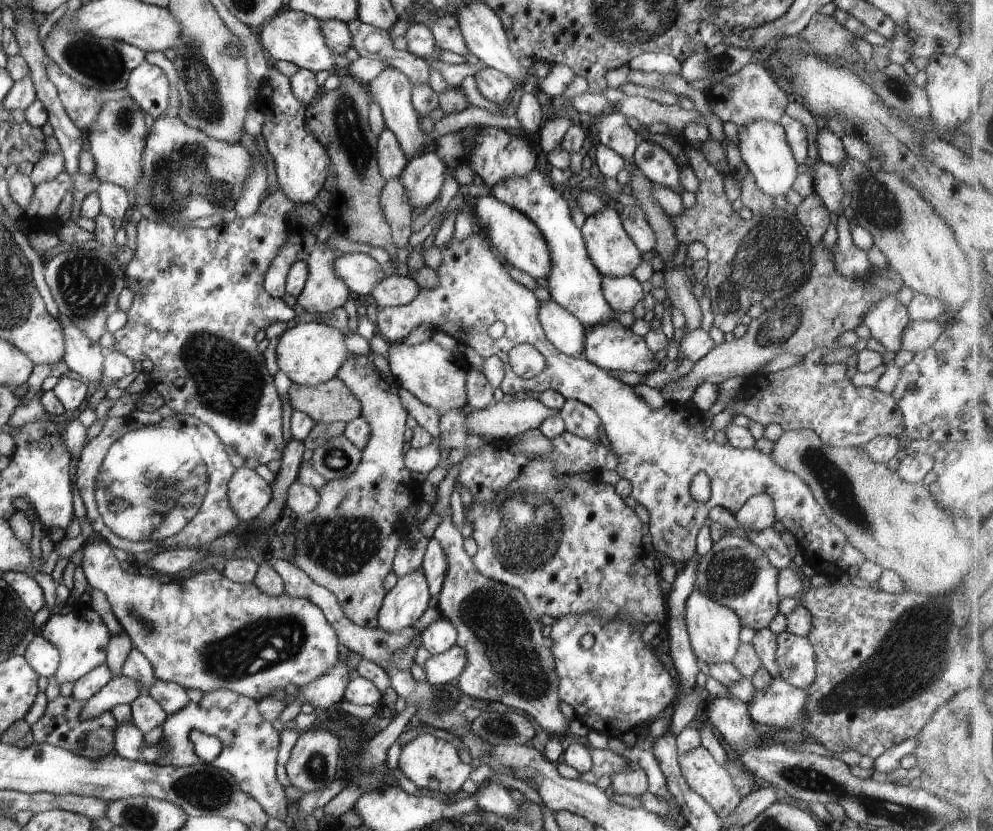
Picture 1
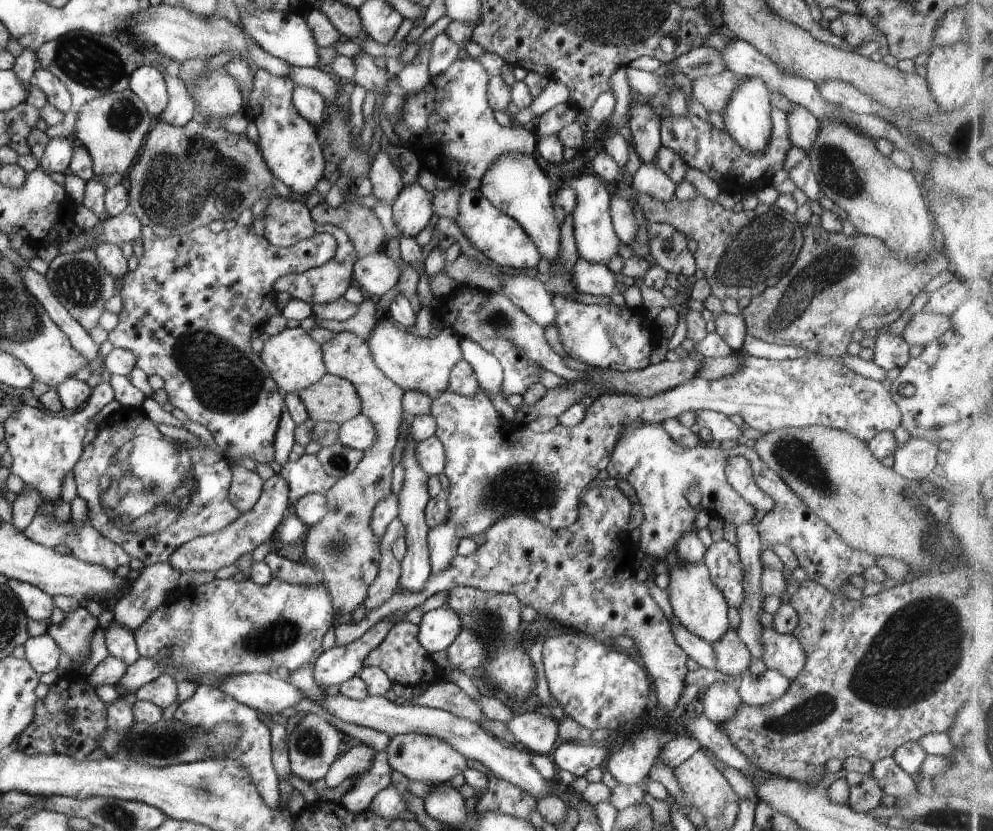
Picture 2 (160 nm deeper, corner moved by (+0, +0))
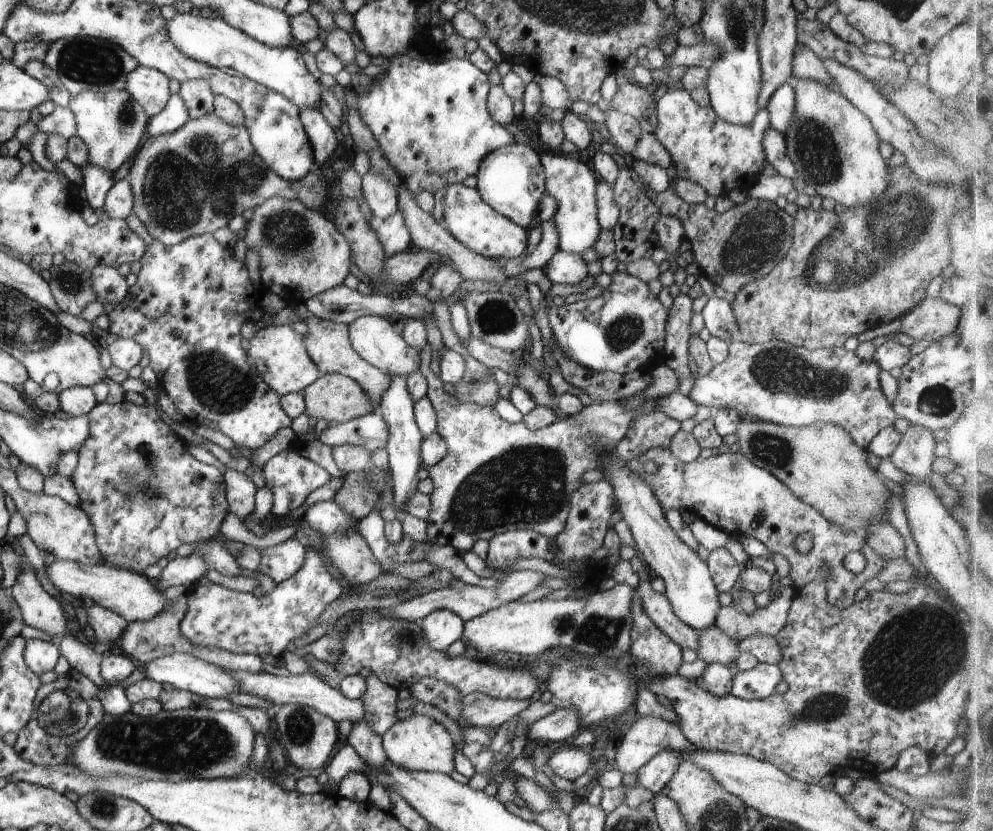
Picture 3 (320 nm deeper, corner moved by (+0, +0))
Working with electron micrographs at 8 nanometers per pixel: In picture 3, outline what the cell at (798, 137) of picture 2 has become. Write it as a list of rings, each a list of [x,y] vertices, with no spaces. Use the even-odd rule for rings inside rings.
[[[784,83],[772,93],[765,106],[771,126],[783,134],[791,123],[794,107],[795,93],[793,88],[788,83]]]

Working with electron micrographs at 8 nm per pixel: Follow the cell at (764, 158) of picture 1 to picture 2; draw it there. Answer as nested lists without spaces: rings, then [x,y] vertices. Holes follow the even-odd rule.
[[[746,77],[739,82],[736,90],[733,90],[727,105],[724,107],[725,112],[721,116],[724,121],[724,128],[732,135],[735,142],[749,153],[764,152],[768,146],[772,134],[771,112],[773,106],[771,105],[771,93],[762,77]]]

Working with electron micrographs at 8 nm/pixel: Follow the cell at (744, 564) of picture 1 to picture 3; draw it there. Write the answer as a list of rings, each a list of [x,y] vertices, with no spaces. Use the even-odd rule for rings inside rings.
[[[724,547],[711,551],[706,564],[709,566],[712,580],[720,592],[731,592],[738,584],[742,567]]]

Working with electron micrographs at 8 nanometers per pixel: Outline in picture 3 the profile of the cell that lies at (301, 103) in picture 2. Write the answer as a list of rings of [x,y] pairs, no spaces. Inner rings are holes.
[[[300,109],[300,122],[303,124],[315,168],[324,168],[324,165],[332,154],[336,152],[339,134],[331,127],[331,124],[316,109]]]

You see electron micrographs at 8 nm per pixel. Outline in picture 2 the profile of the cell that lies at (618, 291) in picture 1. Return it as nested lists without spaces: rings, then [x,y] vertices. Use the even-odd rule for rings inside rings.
[[[578,257],[573,266],[573,282],[578,293],[609,296],[616,289],[614,274],[606,265]]]

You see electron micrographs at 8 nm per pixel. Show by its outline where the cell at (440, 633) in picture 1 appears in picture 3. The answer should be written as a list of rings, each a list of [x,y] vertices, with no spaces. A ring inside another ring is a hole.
[[[440,609],[432,611],[417,623],[430,648],[446,651],[450,644],[461,638],[465,621],[449,610]]]

